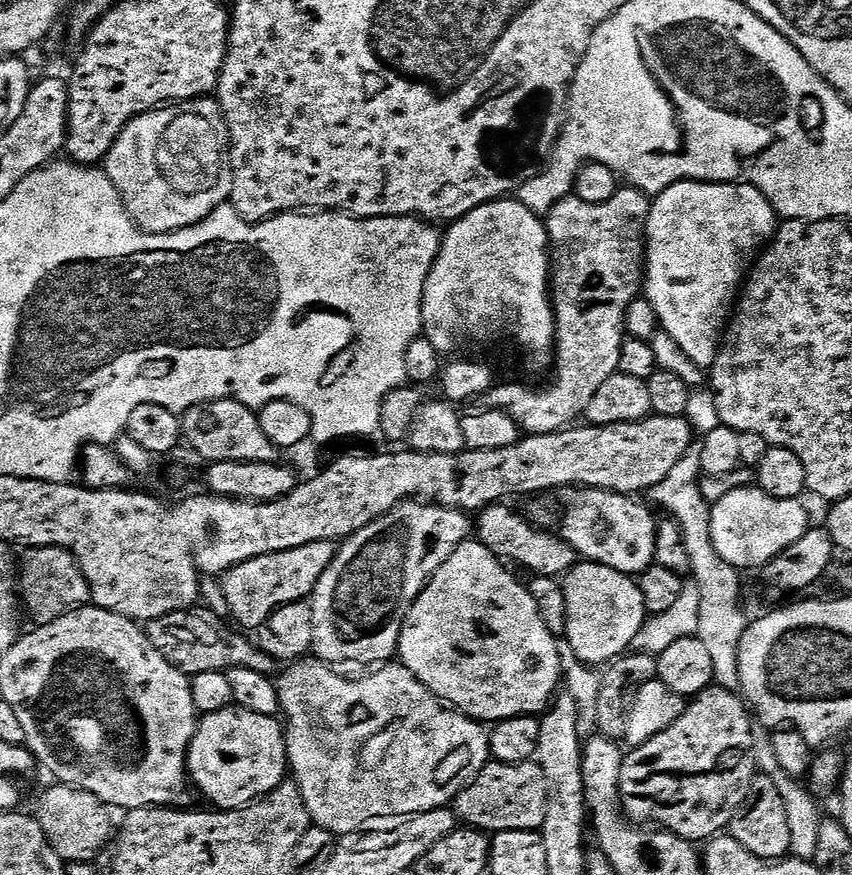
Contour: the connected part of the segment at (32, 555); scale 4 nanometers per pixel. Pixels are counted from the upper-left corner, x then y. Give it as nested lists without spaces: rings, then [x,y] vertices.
[[[56,546],[25,547],[16,564],[16,590],[23,611],[33,625],[49,624],[68,612],[83,608],[92,599],[92,591],[71,552]]]

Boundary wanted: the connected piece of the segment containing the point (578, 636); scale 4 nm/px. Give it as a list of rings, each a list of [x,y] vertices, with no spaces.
[[[589,562],[577,563],[576,567],[563,577],[562,583],[564,608],[568,611],[568,644],[576,651],[573,652],[575,659],[589,666],[604,666],[625,655],[633,647],[636,635],[646,619],[639,583],[618,570]]]

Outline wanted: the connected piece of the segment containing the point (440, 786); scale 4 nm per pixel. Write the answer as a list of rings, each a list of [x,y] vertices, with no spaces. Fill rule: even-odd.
[[[315,658],[293,660],[285,668],[288,669],[284,673],[281,671],[275,677],[274,683],[278,702],[280,703],[282,720],[286,725],[288,767],[291,779],[298,786],[300,796],[304,800],[304,805],[308,811],[308,819],[315,827],[324,828],[333,834],[343,834],[363,829],[373,822],[384,822],[389,818],[415,816],[418,812],[443,808],[451,805],[455,801],[456,795],[484,769],[485,764],[489,763],[489,733],[485,730],[483,732],[480,729],[483,727],[473,720],[472,717],[466,716],[463,712],[453,710],[451,707],[441,703],[437,696],[412,671],[404,667],[403,663],[385,663],[383,666],[369,671],[372,673],[369,676],[362,677],[361,680],[347,680],[346,677],[339,676],[336,673],[339,671],[333,665],[325,664],[323,660]]]

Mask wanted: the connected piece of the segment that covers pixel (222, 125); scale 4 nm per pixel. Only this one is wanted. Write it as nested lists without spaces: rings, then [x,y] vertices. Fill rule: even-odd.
[[[204,94],[197,95],[192,100],[177,100],[163,106],[149,108],[147,112],[141,112],[132,120],[129,120],[116,136],[112,143],[112,149],[102,161],[103,171],[112,179],[112,185],[117,188],[124,197],[124,208],[131,216],[136,226],[144,232],[176,232],[179,228],[189,228],[191,224],[204,220],[208,215],[221,207],[226,200],[226,189],[230,184],[230,145],[228,143],[228,127],[224,121],[224,115],[220,113],[220,105],[215,99],[207,100]]]

